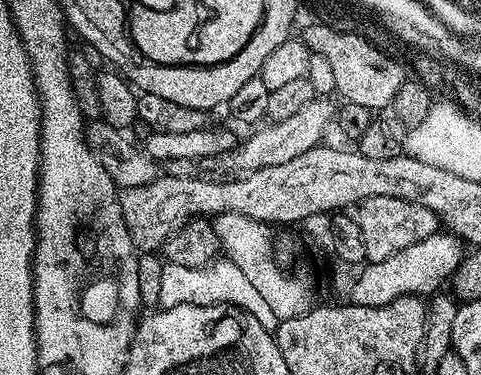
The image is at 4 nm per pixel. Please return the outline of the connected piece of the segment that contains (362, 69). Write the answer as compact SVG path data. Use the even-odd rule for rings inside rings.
M309 26L301 30L300 39L310 47L311 53L319 55L329 63L333 71L337 95L342 95L343 101L364 106L371 110L377 108L389 109L394 103L396 90L400 90L404 73L396 61L385 51L376 53L366 47L353 34L342 34L327 26Z

